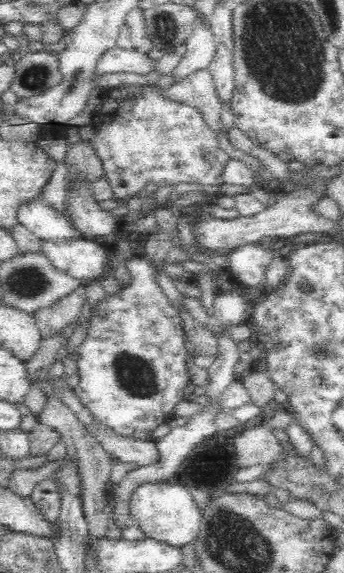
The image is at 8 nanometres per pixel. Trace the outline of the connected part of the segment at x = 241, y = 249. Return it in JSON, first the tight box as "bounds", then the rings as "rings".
{"bounds":[228,242,272,288],"rings":[[[257,242],[238,246],[228,253],[230,254],[229,272],[234,277],[251,288],[263,286],[272,257],[268,248]]]}

